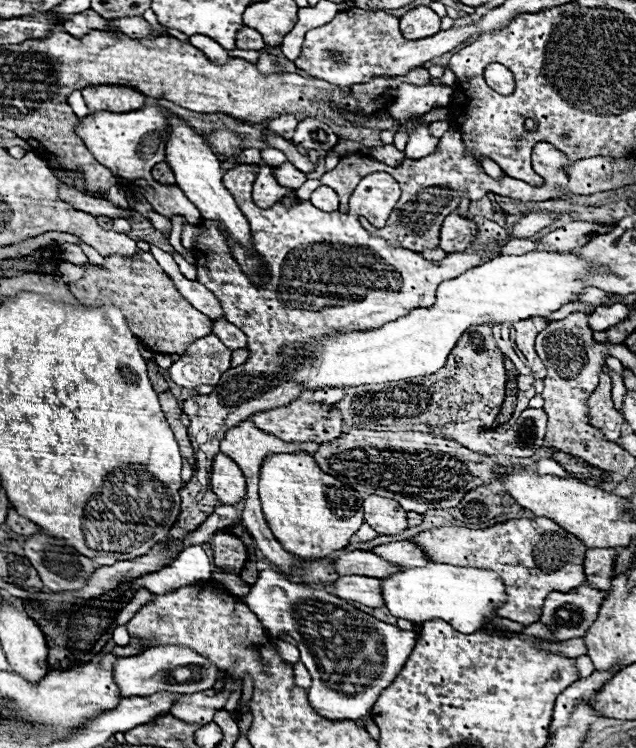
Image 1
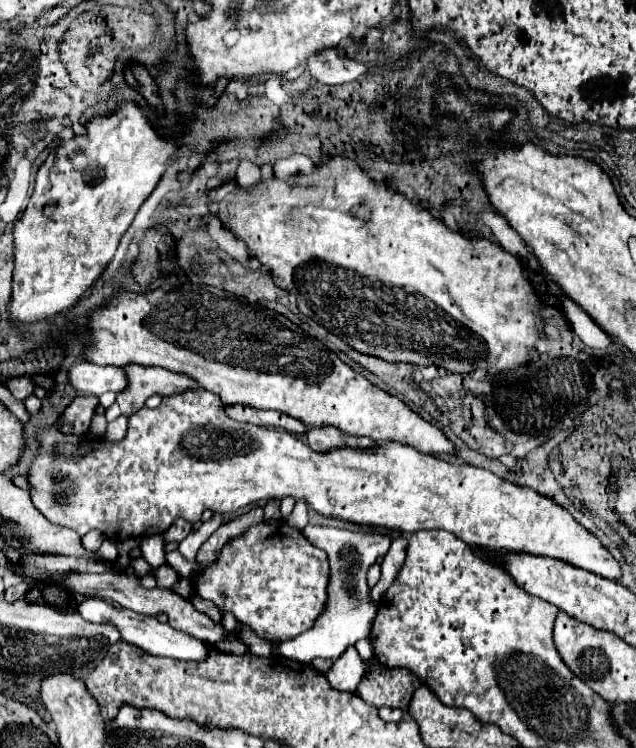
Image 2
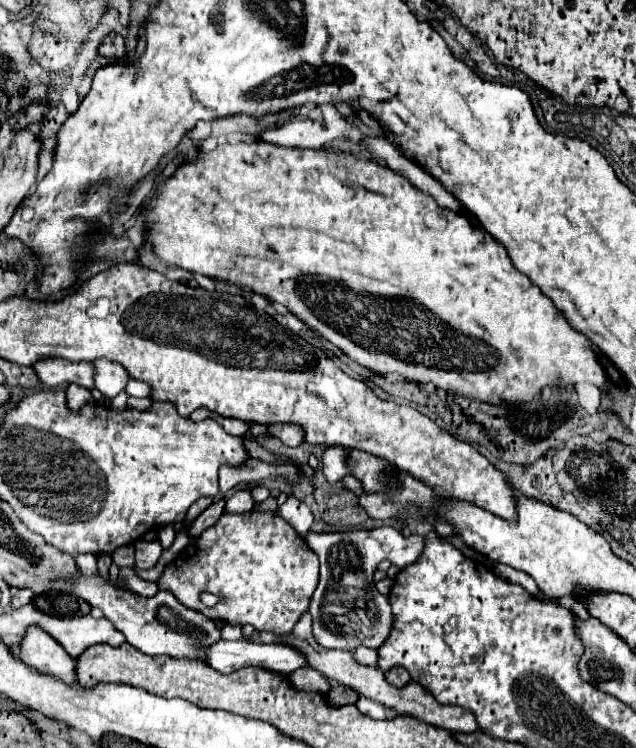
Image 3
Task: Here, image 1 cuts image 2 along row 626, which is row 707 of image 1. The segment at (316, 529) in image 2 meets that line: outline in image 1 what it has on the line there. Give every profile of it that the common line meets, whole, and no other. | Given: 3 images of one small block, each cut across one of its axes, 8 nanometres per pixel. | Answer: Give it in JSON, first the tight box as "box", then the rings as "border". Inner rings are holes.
{"box":[238,570,416,720],"border":[[[276,570],[260,572],[250,592],[238,600],[256,614],[270,638],[284,632],[298,642],[300,660],[312,674],[308,702],[318,714],[332,720],[368,716],[380,690],[396,678],[416,644],[416,632],[380,622],[326,590],[292,584]]]}

